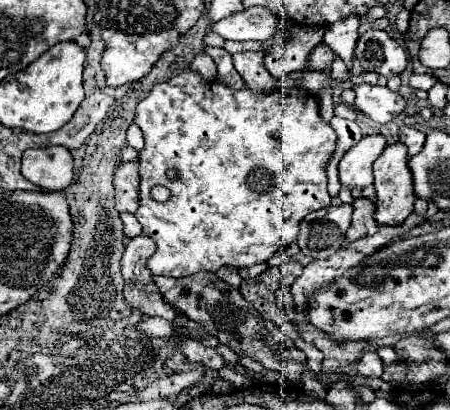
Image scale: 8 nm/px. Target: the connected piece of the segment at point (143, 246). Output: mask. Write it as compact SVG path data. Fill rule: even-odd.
M141 233L127 243L121 259L123 277L125 277L123 295L131 307L139 309L149 317L173 319L175 309L163 301L161 293L155 287L153 275L147 269L147 259L155 251L157 251L155 241L147 237L147 233Z

